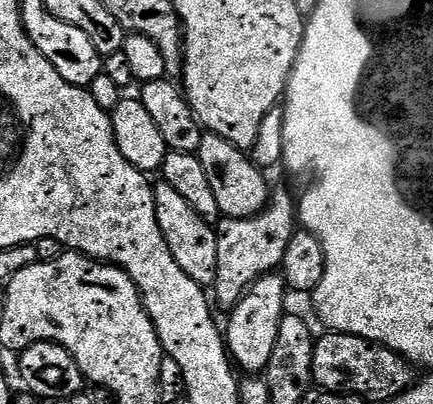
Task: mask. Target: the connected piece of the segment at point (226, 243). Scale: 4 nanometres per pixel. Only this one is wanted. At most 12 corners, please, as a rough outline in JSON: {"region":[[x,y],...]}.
{"region":[[281,189],[215,229],[211,297],[225,311],[280,270],[299,225]]}

